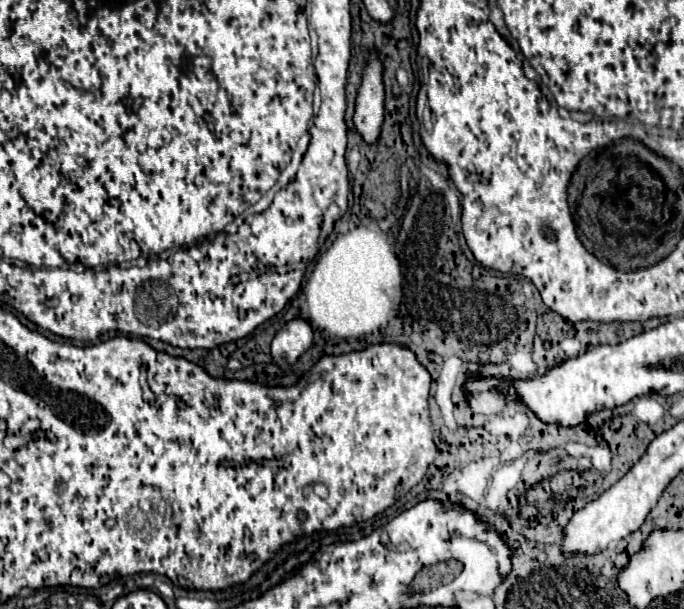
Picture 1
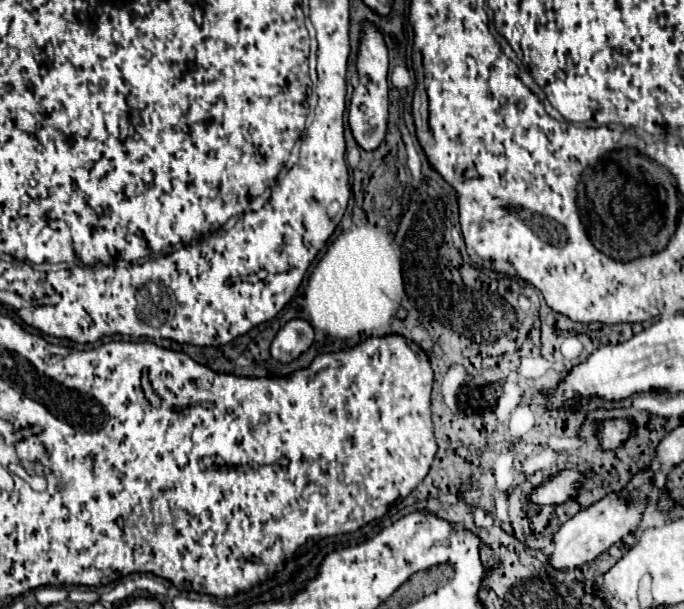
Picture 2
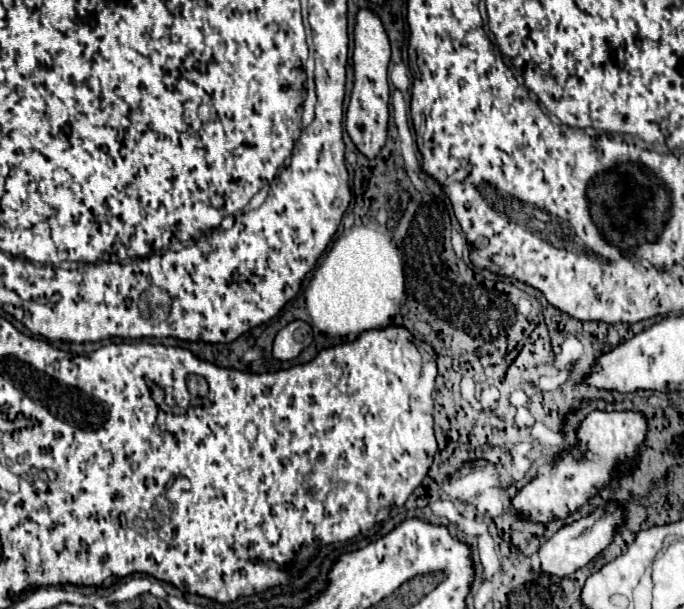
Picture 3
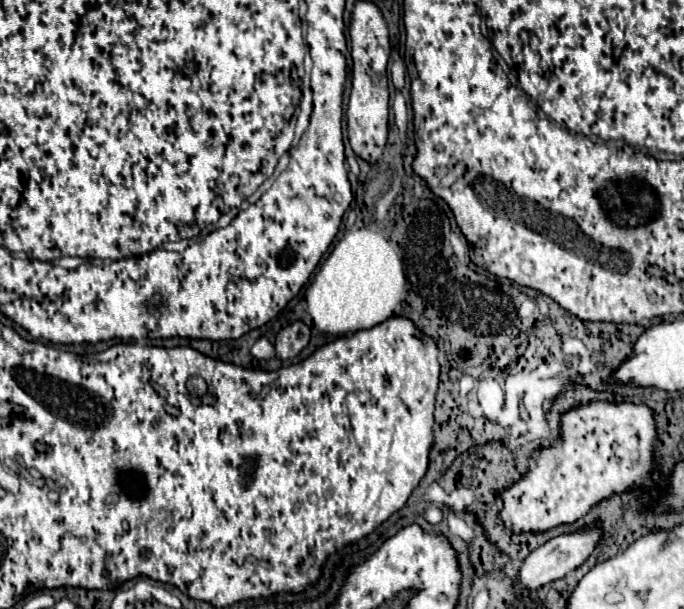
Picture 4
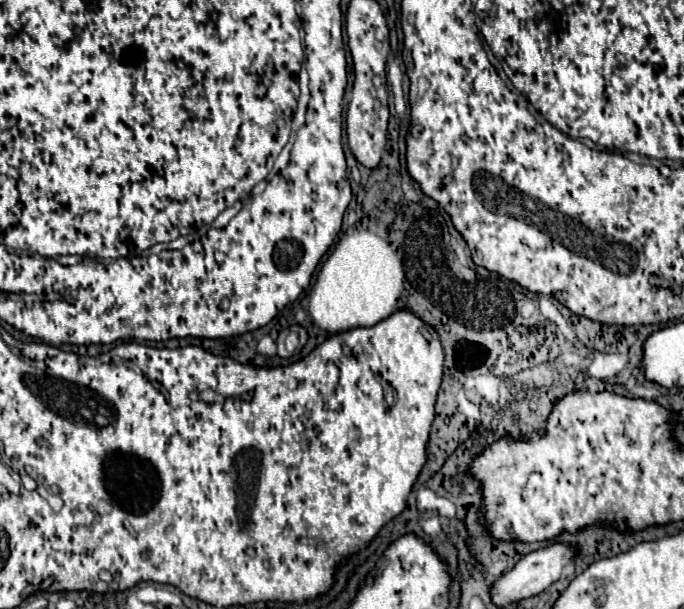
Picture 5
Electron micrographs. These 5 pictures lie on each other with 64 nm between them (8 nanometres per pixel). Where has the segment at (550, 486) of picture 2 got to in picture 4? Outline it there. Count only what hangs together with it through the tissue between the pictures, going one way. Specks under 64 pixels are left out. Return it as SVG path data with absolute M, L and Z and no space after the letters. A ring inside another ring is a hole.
M590 402L588 406L580 406L576 410L570 410L564 418L562 418L562 442L558 446L552 446L552 448L540 448L540 452L536 454L534 462L532 462L532 468L530 472L518 480L512 488L506 488L502 492L502 498L504 498L504 508L500 512L500 518L506 522L506 528L510 528L512 532L530 532L530 530L538 530L538 532L544 532L544 530L550 530L558 524L572 524L576 522L578 518L582 518L594 504L598 504L600 500L604 498L610 498L614 492L622 492L630 486L638 486L638 484L656 484L660 480L658 472L654 472L654 466L652 466L652 458L654 458L654 444L656 444L656 426L654 426L654 418L652 418L652 410L644 404L628 404L628 402L622 402L622 404L608 404L608 402Z

